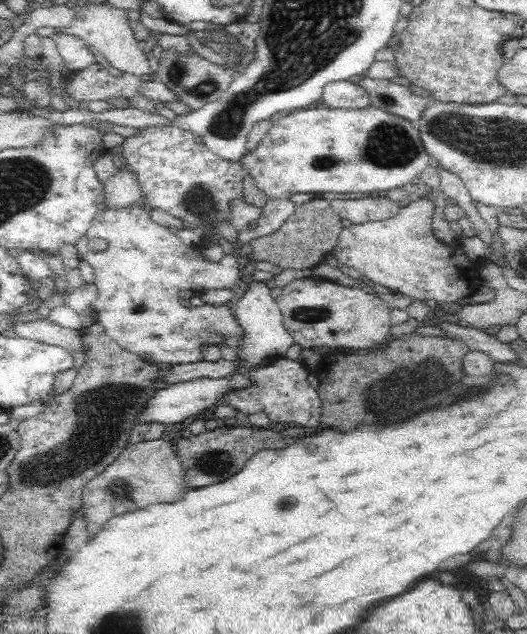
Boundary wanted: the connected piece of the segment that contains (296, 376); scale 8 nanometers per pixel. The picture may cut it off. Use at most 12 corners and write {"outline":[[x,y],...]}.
{"outline":[[277,357],[220,403],[274,423],[321,425],[315,373]]}

